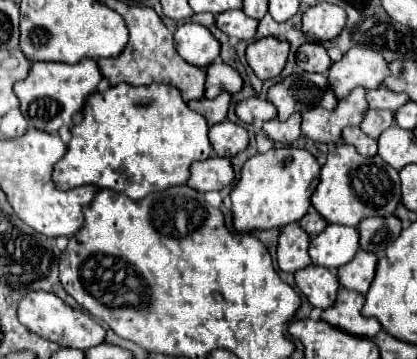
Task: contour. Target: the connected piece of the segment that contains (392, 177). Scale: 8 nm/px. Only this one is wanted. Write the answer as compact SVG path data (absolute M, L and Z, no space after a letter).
M341 143L335 151L327 155L325 165L321 167L321 181L311 195L311 205L327 219L327 223L351 225L357 227L363 219L379 215L393 215L401 203L399 171L383 161L379 155L365 157L355 151L349 143Z

